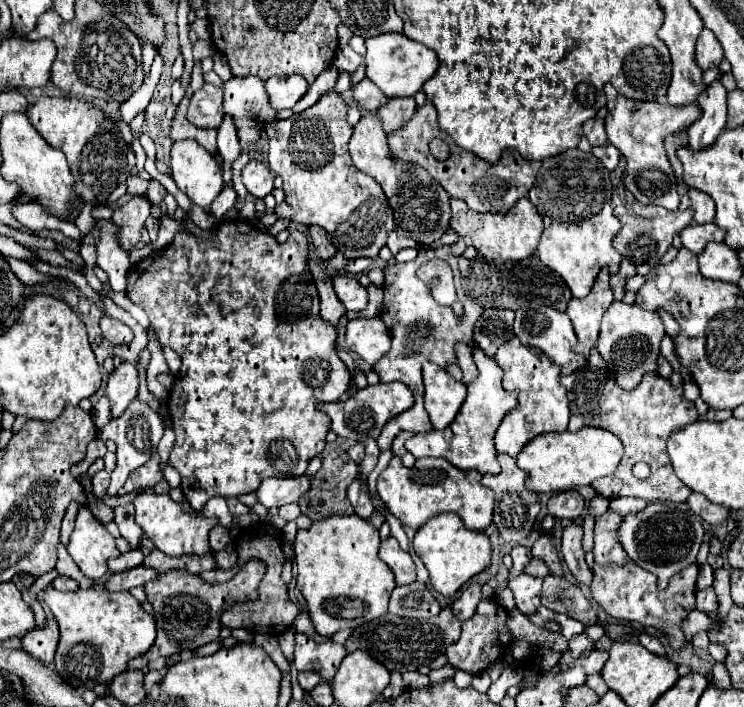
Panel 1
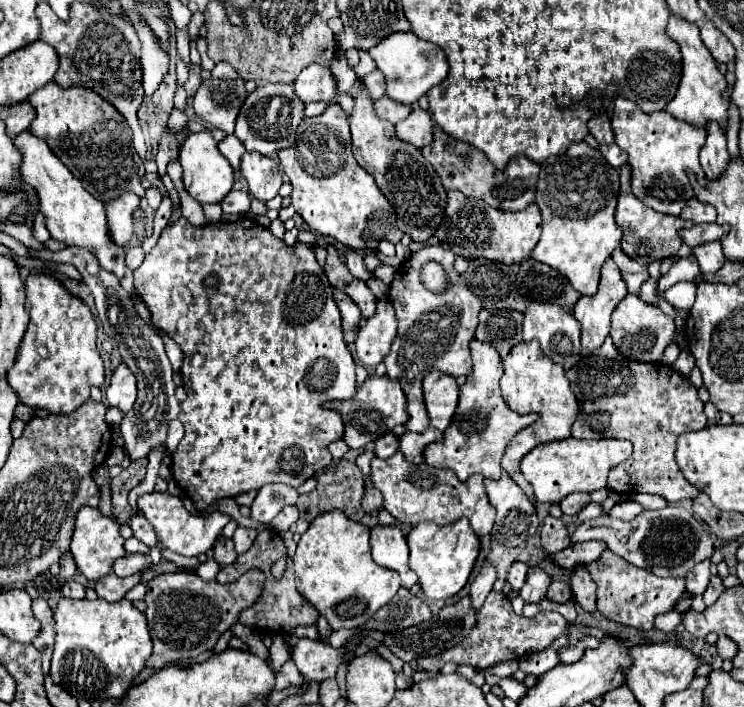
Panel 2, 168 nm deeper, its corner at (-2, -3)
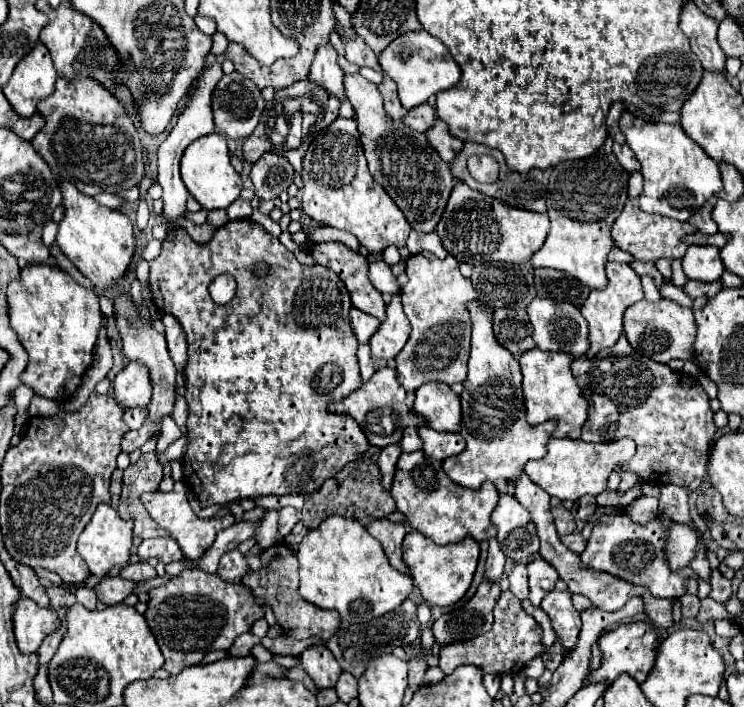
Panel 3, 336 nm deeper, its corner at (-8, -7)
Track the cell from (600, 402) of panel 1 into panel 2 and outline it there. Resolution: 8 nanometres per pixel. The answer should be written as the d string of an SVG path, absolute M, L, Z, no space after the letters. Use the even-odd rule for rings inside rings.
M606 337L606 341L592 351L590 355L582 357L572 369L566 371L566 377L570 379L572 391L578 399L580 413L576 423L572 425L572 437L576 439L604 439L604 437L618 437L628 439L634 445L632 455L620 463L614 471L610 471L608 487L622 493L622 495L636 495L636 493L652 493L664 497L668 503L676 503L682 499L694 499L700 491L686 481L682 475L678 463L676 463L676 439L678 435L686 431L700 431L706 427L706 415L704 415L704 403L698 399L698 389L690 383L688 377L680 375L672 367L664 363L638 363L624 359L614 343L612 337Z

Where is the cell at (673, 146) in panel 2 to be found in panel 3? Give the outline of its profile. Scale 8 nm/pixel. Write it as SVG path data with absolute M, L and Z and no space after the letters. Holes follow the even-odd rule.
M630 111L622 113L620 129L626 135L628 147L634 151L642 165L644 189L638 197L642 211L660 213L678 221L688 221L712 195L722 191L722 179L718 177L718 163L698 151L694 143L680 127L680 123L650 123Z

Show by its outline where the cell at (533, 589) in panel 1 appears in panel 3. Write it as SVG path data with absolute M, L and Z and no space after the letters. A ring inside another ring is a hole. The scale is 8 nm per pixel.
M538 557L532 563L528 563L528 579L530 579L528 599L532 605L538 607L544 595L554 589L554 583L558 581L558 573L552 565L548 565L544 559Z

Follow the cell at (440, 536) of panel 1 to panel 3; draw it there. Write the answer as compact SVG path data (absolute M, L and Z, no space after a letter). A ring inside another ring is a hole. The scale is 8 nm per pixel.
M410 531L404 537L404 561L410 567L412 579L422 591L422 597L428 605L452 605L464 597L468 591L476 565L480 547L474 543L474 539L462 539L462 543L448 543L448 545L436 545L432 539L426 539L420 531Z

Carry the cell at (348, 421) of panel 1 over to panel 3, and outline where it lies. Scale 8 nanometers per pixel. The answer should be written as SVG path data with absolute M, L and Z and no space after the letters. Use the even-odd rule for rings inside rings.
M390 367L376 371L370 381L362 383L362 387L358 391L350 393L342 401L330 403L328 411L348 413L362 427L368 443L374 447L380 447L380 449L384 449L392 443L398 443L402 439L402 431L408 425L414 425L414 427L422 425L422 421L410 413L410 409L406 405L406 391L396 379L396 369L390 369Z

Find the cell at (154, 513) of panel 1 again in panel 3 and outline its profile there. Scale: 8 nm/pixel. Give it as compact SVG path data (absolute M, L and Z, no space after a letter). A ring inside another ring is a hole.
M176 481L174 483L174 489L170 493L162 493L162 491L154 491L154 493L144 493L142 497L142 503L144 507L148 509L150 517L160 525L164 527L180 545L182 553L186 559L200 559L204 555L206 549L212 547L218 531L230 527L236 519L234 515L224 515L224 517L212 517L212 519L200 519L194 515L194 511L190 509L190 503L188 503L188 497L186 497L186 485L182 481Z

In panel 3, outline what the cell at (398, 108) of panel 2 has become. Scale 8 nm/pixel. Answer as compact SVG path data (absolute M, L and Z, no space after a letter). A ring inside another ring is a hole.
M422 103L414 109L410 109L404 117L402 123L406 123L406 127L414 129L414 131L428 131L436 121L436 113L428 103Z

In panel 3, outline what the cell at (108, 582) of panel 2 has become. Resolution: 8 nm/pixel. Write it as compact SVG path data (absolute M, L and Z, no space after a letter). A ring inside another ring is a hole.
M104 577L94 591L102 603L116 605L124 601L130 593L134 593L134 587L136 587L134 581L126 581L122 577Z

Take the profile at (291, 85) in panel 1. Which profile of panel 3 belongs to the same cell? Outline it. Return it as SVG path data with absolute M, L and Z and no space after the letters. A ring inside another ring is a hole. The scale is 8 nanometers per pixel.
M332 45L320 47L316 57L314 57L312 69L310 69L310 79L312 79L312 83L318 83L320 87L326 87L326 91L330 91L330 95L334 95L338 99L346 99L344 87L342 87L344 71L338 67L336 57L338 55L336 55Z

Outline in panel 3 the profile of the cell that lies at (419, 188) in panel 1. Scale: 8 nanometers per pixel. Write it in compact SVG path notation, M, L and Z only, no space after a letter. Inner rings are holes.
M346 75L346 97L354 107L360 141L364 147L364 155L368 159L368 169L378 185L386 189L392 201L400 207L404 217L408 219L412 231L432 233L442 219L442 211L446 209L448 197L456 179L450 173L450 167L440 159L440 155L430 147L424 133L412 131L400 121L390 119L382 107L382 95L378 87L366 81L362 75Z

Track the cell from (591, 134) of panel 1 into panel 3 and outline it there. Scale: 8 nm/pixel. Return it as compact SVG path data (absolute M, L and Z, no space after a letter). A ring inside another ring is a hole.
M618 101L618 103L614 103L614 105L610 107L610 111L608 111L608 115L606 115L608 137L612 137L616 143L624 143L624 135L622 135L620 127L618 127L618 119L620 119L622 111L624 111L624 105Z

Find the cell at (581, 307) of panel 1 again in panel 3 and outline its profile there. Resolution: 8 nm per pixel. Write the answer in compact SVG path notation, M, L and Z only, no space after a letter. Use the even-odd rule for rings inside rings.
M610 261L610 263L606 263L606 275L608 275L608 287L602 291L592 291L588 295L588 299L584 301L584 305L580 307L584 319L588 321L588 329L590 329L590 351L588 351L588 355L592 355L592 357L602 349L612 347L618 341L618 337L622 333L624 311L644 297L640 277L636 275L636 271L630 265Z

